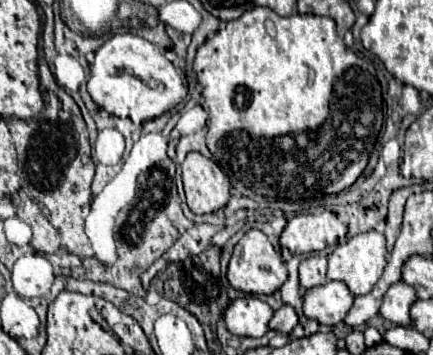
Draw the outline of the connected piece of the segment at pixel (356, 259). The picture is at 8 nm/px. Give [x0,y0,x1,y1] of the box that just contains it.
[328,230,386,296]

